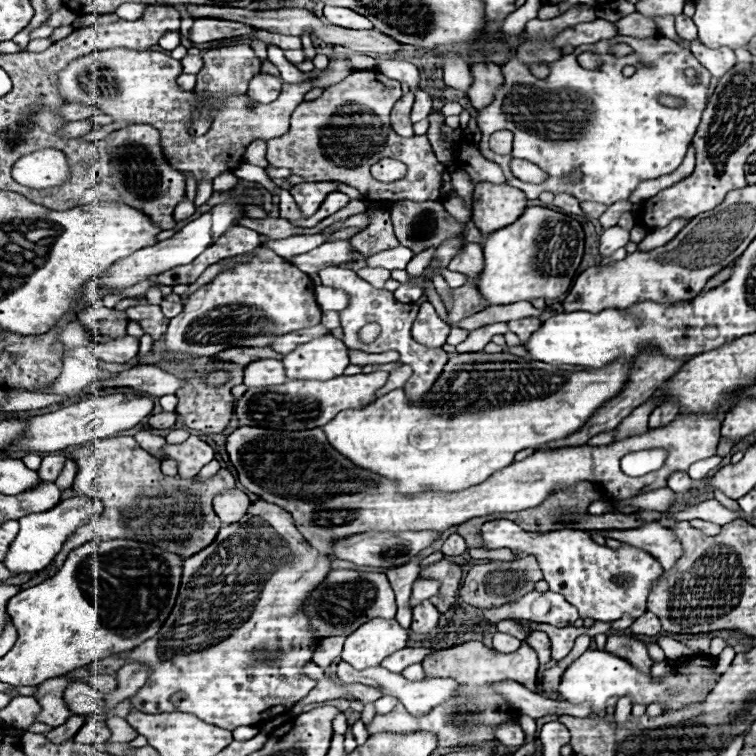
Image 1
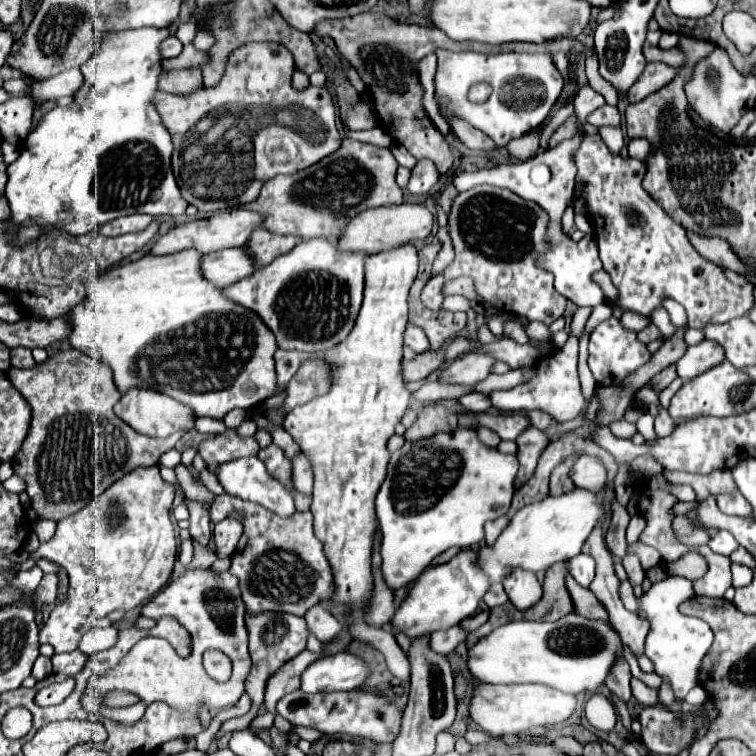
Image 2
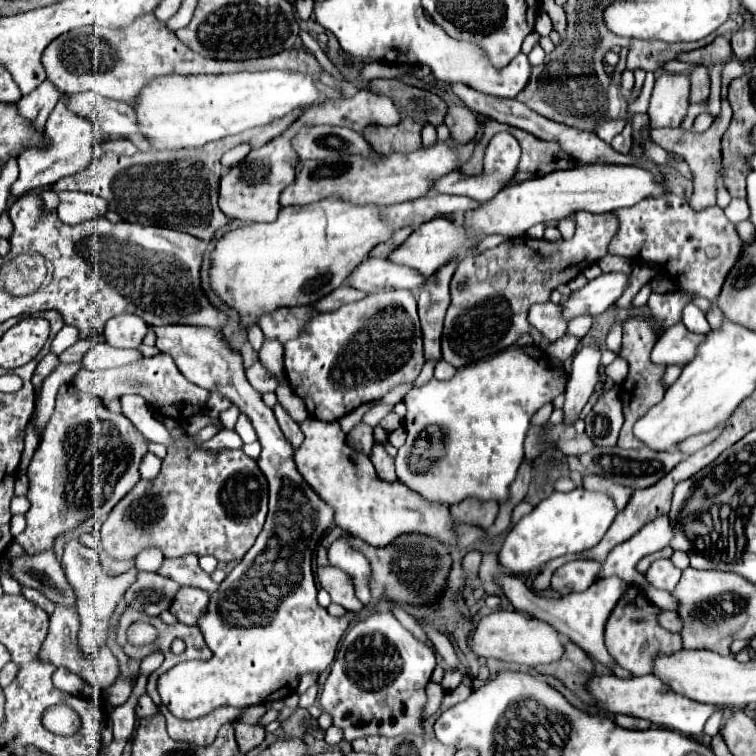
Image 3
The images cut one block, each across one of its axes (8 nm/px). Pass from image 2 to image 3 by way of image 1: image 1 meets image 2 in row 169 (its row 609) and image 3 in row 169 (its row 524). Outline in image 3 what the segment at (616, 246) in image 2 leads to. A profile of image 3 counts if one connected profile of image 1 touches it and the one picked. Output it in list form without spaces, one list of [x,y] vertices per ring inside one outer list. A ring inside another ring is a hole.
[[[500,132],[496,134],[484,154],[484,170],[478,176],[462,176],[462,172],[452,172],[452,174],[444,174],[440,176],[434,184],[432,184],[432,192],[442,192],[442,194],[458,194],[458,196],[468,196],[472,200],[490,200],[492,196],[496,196],[508,182],[514,180],[516,172],[518,172],[518,160],[520,160],[520,144],[518,140],[508,134],[508,132]]]

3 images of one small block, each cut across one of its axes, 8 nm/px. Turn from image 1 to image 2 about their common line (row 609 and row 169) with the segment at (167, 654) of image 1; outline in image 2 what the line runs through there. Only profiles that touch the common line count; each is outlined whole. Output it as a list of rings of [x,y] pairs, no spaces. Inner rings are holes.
[[[252,42],[236,52],[232,52],[226,74],[214,88],[202,88],[192,96],[172,96],[166,92],[156,94],[156,110],[162,116],[164,126],[172,134],[174,154],[172,154],[172,170],[182,192],[182,198],[196,206],[202,212],[224,212],[234,210],[240,204],[248,204],[256,200],[260,188],[266,180],[276,174],[294,174],[304,170],[324,156],[332,154],[340,148],[340,132],[336,126],[336,110],[332,104],[332,96],[326,88],[308,86],[304,90],[292,88],[290,70],[292,70],[292,54],[276,42]],[[288,106],[292,114],[280,112],[274,114],[274,122],[270,122],[270,108]]]

